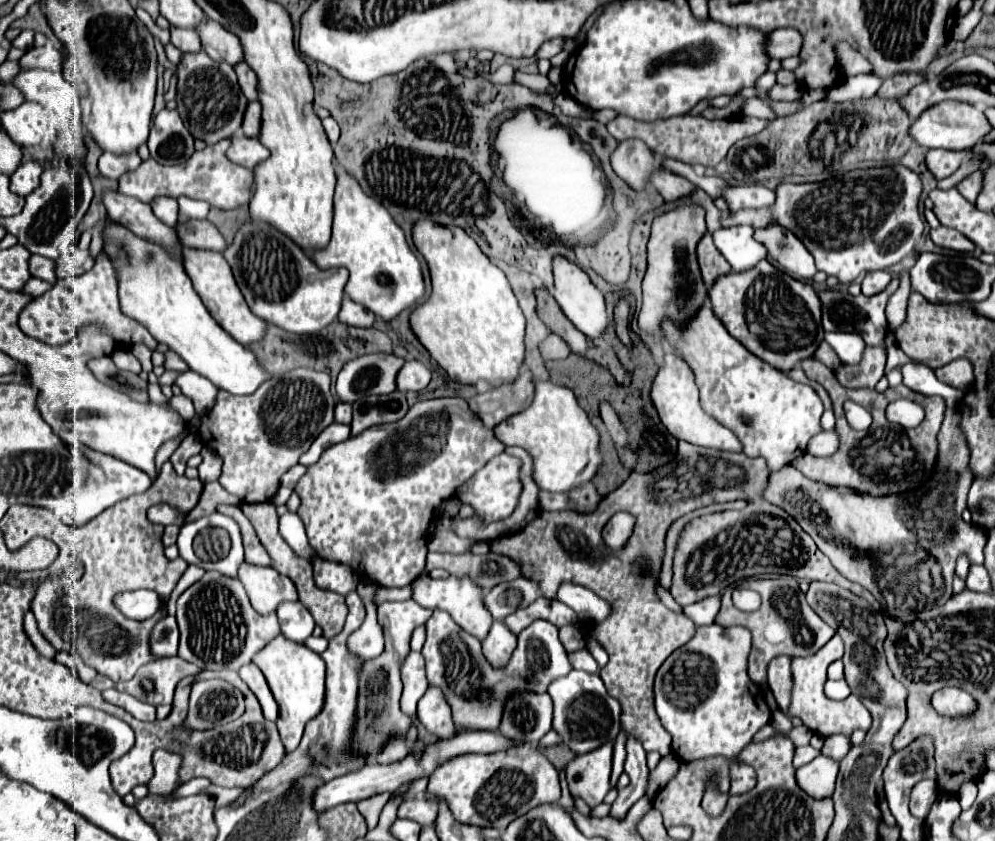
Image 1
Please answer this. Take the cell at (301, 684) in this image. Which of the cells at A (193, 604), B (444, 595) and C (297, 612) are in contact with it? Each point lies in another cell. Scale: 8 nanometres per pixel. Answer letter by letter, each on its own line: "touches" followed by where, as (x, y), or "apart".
A: touches (264, 647)
B: apart
C: touches (291, 640)

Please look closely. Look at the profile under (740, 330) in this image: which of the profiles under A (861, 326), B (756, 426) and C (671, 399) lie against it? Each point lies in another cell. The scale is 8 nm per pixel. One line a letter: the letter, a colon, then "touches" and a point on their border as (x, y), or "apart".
A: touches (821, 312)
B: touches (743, 344)
C: apart

